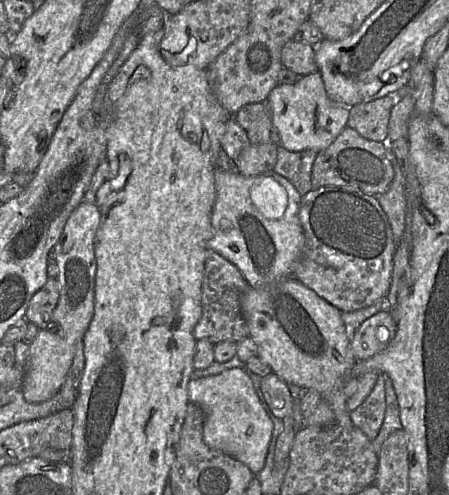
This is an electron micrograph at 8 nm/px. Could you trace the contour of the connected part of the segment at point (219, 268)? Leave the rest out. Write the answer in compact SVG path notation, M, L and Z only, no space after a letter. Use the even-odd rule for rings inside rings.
M212 249L207 250L204 263L201 294L201 318L193 329L193 336L197 340L208 340L214 345L224 341L238 342L249 337L249 330L241 309L241 299L247 288L247 281L237 267L229 260Z

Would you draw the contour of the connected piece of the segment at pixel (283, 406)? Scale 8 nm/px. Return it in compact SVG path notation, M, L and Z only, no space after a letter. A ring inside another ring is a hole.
M270 373L261 379L261 390L272 413L283 420L291 414L293 399L286 382Z

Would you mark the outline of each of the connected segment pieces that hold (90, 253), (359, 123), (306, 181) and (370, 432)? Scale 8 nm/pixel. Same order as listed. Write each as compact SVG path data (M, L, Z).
M83 200L68 217L60 239L53 248L58 266L56 279L60 294L48 329L39 329L29 345L22 384L23 396L28 403L47 401L59 392L71 367L76 344L83 340L93 318L96 276L94 239L99 222L100 211L97 204Z
M387 95L354 105L350 107L347 126L368 140L387 143L390 114L394 104L394 98Z
M278 146L274 171L286 178L302 196L313 189L311 173L317 154L315 150L294 152Z
M380 373L376 384L365 399L355 410L348 411L354 426L359 428L370 441L377 437L384 421L386 411L385 375Z

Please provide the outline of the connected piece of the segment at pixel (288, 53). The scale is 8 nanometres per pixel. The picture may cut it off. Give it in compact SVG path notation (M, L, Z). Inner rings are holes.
M288 41L281 50L281 62L285 69L301 76L318 72L315 62L315 46Z

